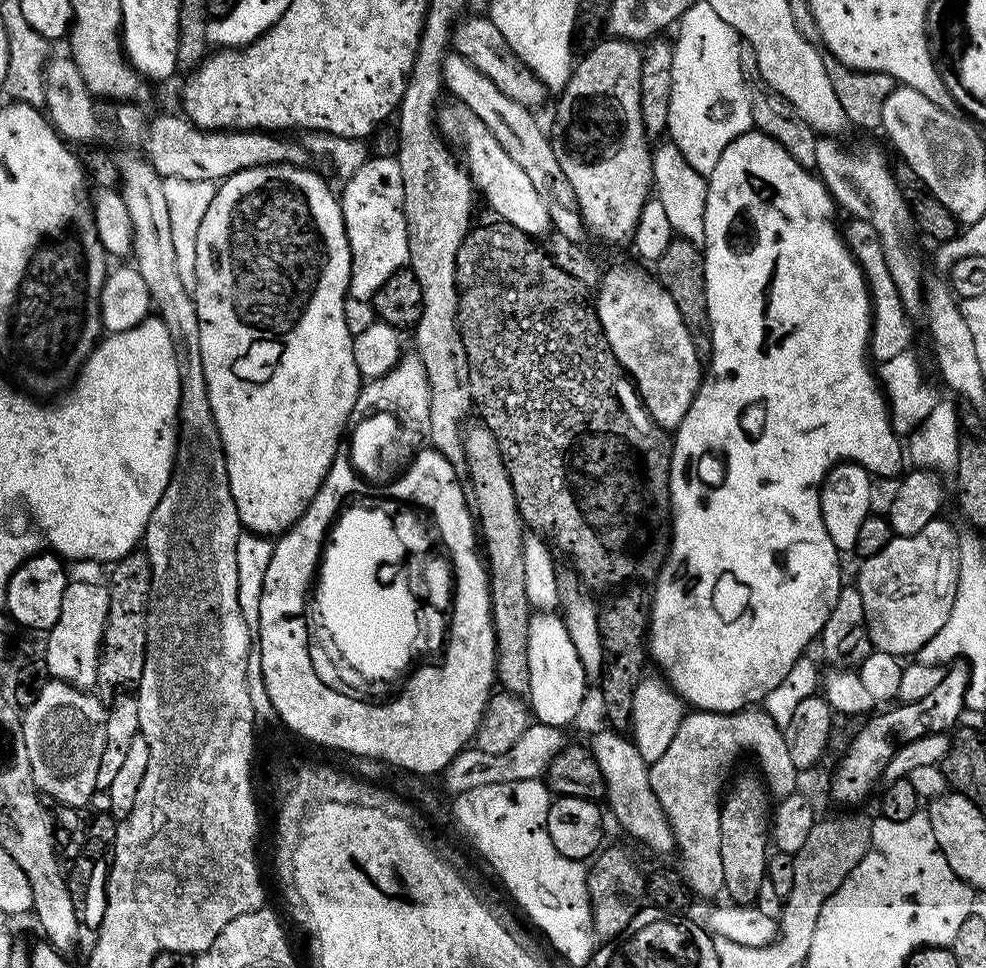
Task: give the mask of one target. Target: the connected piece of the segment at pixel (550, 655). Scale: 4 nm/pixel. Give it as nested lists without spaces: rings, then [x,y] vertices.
[[[543,613],[532,617],[530,628],[530,712],[544,724],[567,726],[580,712],[584,704],[586,677],[582,662],[570,641],[563,619],[556,614]]]

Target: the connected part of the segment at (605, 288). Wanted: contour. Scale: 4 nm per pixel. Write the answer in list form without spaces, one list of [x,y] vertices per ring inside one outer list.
[[[616,264],[601,275],[594,292],[594,303],[602,328],[608,328],[606,338],[612,339],[612,345],[620,356],[619,361],[640,393],[640,400],[652,416],[652,421],[665,430],[679,428],[702,379],[702,358],[696,353],[692,335],[682,322],[682,314],[678,314],[678,306],[674,306],[674,298],[670,298],[651,271],[643,272],[628,264]]]

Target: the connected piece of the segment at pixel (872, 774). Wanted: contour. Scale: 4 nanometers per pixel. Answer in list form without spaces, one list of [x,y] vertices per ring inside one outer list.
[[[936,689],[918,701],[902,702],[892,707],[894,708],[880,714],[873,713],[864,720],[867,721],[851,740],[832,774],[830,796],[836,803],[844,804],[843,807],[860,806],[876,782],[878,784],[881,781],[887,762],[900,746],[929,733],[951,731],[964,714],[959,708],[936,708]]]

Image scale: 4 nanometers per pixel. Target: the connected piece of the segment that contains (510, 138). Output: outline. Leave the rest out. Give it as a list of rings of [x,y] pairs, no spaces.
[[[449,54],[444,60],[444,85],[447,91],[453,92],[455,99],[474,113],[482,122],[486,122],[486,130],[498,138],[502,150],[526,170],[530,182],[534,182],[534,190],[545,202],[548,203],[548,217],[553,229],[561,232],[566,238],[583,241],[586,236],[586,225],[580,217],[578,198],[574,198],[574,186],[566,180],[566,174],[562,172],[562,166],[558,164],[558,158],[554,158],[552,142],[547,131],[540,129],[536,121],[537,113],[533,109],[522,106],[522,102],[514,102],[514,98],[498,90],[482,70],[478,70],[461,56]]]

